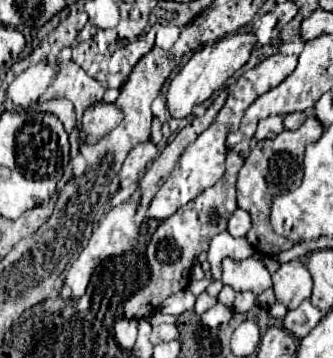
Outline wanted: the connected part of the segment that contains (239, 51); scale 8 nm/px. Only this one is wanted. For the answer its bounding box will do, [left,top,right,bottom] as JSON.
[166,32,258,118]

